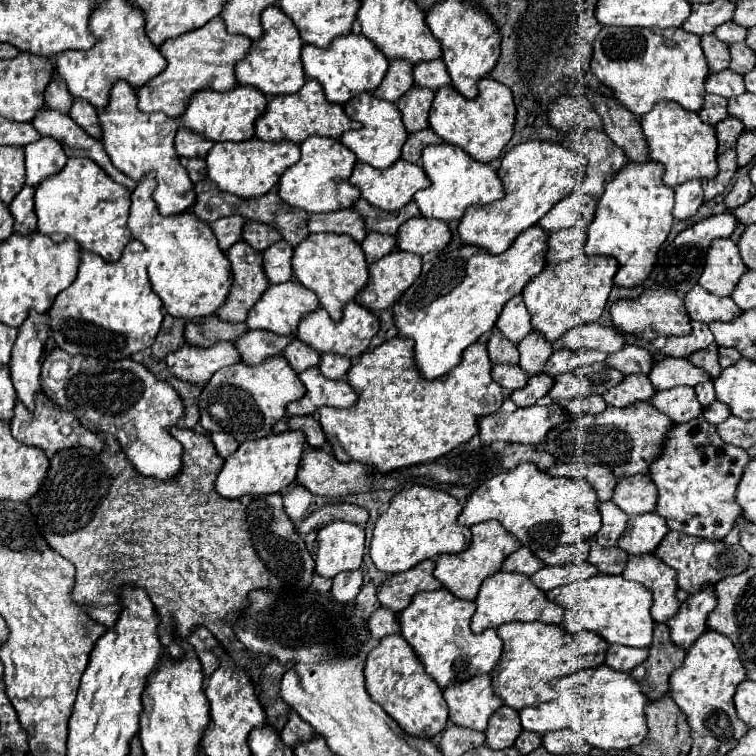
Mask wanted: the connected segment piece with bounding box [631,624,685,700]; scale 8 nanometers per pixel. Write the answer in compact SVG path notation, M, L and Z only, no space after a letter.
M655 624L649 658L639 664L631 676L643 686L649 700L659 700L669 692L669 676L683 664L683 658L685 650L671 644L669 628L665 624Z

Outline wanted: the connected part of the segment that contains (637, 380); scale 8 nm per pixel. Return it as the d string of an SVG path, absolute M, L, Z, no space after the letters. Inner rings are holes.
M631 374L627 376L627 380L623 380L623 384L619 384L619 388L611 388L611 392L607 392L603 398L607 398L607 404L617 406L617 408L625 408L631 406L635 402L647 402L655 396L655 388L649 382L647 376L643 374Z

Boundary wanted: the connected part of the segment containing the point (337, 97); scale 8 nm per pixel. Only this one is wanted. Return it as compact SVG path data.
M347 34L347 36L335 38L331 48L327 50L305 46L303 48L303 66L305 66L307 78L321 82L327 102L345 106L353 96L363 94L363 92L373 92L379 88L389 68L389 60L365 36Z

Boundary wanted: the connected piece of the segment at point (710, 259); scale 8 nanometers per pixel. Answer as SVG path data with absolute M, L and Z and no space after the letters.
M715 240L715 244L711 244L711 252L707 254L699 286L715 296L731 296L745 272L747 266L741 260L737 244L731 240Z

